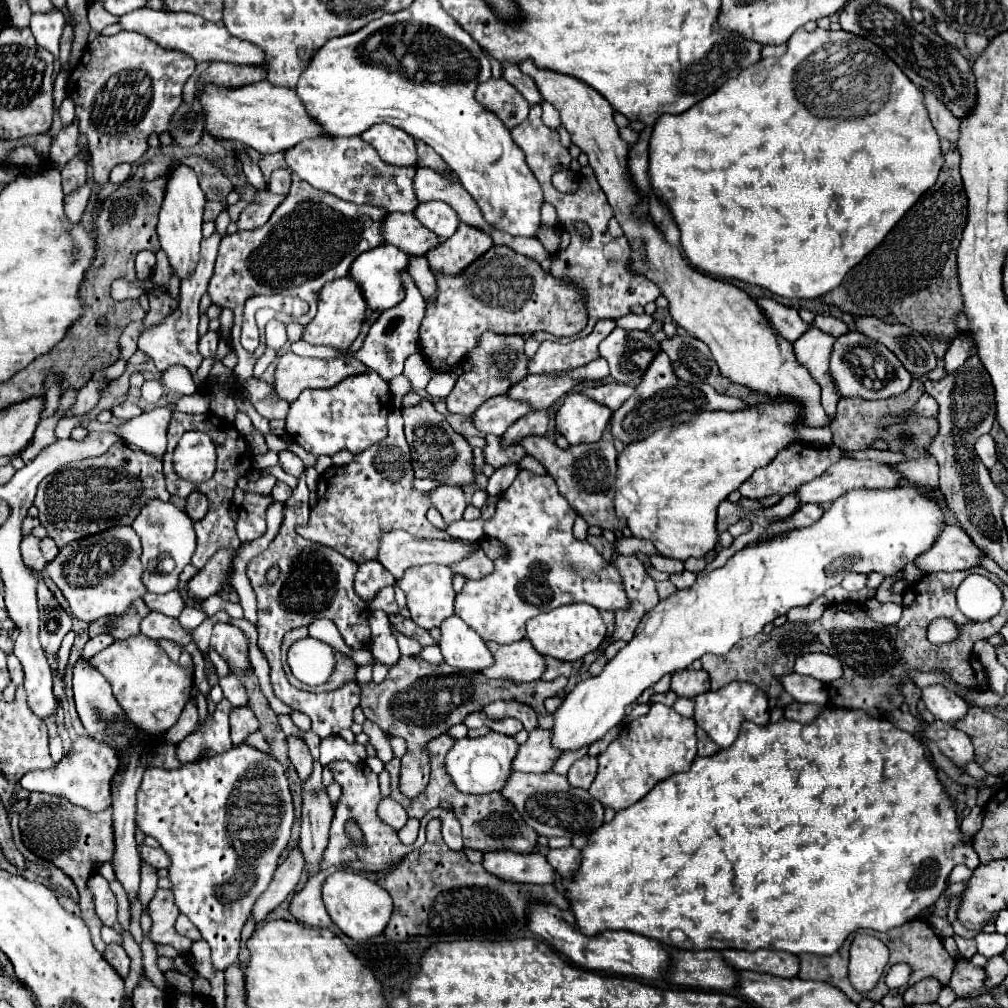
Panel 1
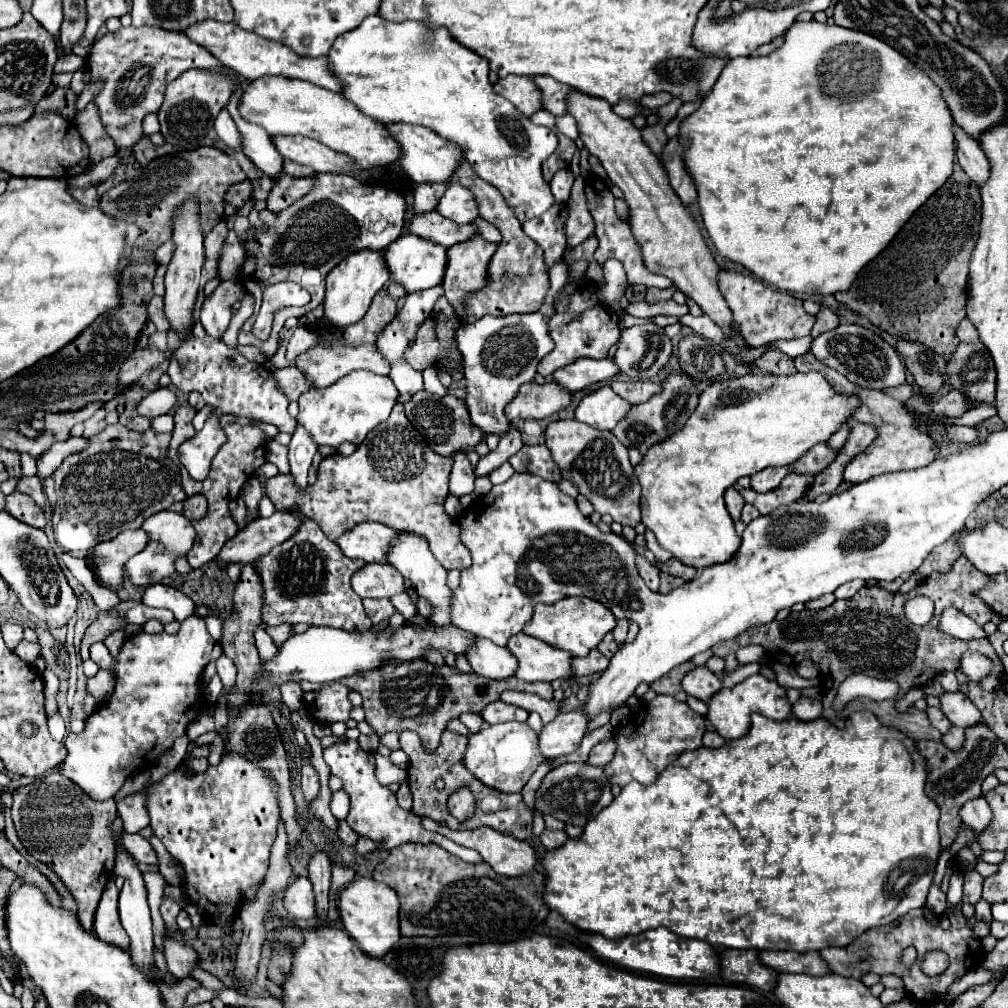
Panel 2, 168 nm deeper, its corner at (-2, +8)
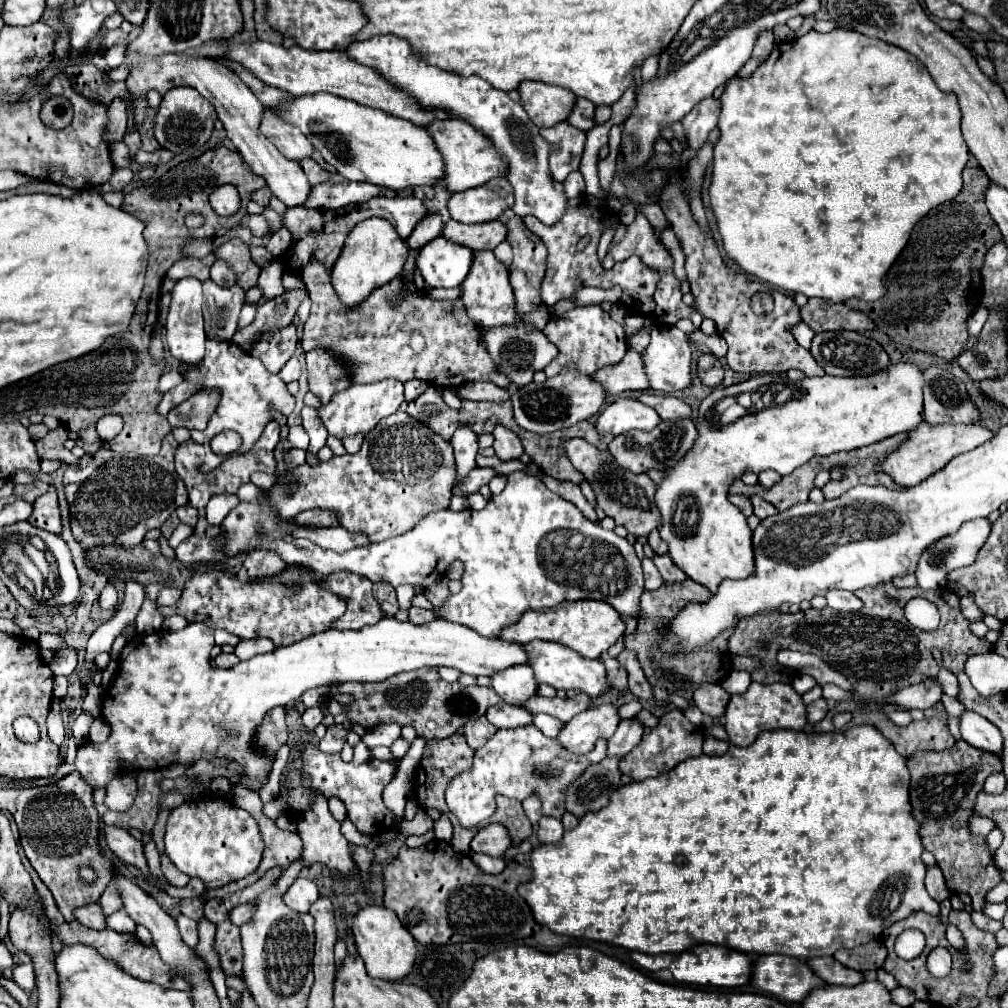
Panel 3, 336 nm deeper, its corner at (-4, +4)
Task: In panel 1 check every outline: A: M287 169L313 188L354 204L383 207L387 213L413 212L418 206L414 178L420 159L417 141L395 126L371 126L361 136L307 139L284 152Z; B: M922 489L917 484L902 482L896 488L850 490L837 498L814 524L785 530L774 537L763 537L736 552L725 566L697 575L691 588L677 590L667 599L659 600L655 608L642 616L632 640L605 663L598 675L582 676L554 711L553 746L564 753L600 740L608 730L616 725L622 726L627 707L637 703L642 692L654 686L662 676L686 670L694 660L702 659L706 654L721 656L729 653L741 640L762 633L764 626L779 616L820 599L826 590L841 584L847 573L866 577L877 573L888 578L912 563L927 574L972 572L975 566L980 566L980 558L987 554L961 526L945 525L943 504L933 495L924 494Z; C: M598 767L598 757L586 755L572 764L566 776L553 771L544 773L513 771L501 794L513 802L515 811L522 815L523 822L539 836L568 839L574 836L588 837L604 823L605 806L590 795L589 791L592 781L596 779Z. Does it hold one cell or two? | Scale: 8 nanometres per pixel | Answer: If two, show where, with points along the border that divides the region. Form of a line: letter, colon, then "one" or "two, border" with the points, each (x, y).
A: two, border (361, 136), (387, 164), (410, 166), (416, 169)
B: two, border (945, 525), (935, 542), (913, 562)
C: two, border (567, 775), (567, 779), (572, 785), (588, 790)

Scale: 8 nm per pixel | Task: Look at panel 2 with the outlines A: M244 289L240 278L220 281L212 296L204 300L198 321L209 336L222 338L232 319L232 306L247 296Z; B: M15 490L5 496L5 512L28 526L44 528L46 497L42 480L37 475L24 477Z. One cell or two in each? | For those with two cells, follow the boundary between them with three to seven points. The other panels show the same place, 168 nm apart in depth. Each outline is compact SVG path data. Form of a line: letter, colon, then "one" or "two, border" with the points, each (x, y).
A: one
B: two, border (16, 491), (25, 493), (43, 512)

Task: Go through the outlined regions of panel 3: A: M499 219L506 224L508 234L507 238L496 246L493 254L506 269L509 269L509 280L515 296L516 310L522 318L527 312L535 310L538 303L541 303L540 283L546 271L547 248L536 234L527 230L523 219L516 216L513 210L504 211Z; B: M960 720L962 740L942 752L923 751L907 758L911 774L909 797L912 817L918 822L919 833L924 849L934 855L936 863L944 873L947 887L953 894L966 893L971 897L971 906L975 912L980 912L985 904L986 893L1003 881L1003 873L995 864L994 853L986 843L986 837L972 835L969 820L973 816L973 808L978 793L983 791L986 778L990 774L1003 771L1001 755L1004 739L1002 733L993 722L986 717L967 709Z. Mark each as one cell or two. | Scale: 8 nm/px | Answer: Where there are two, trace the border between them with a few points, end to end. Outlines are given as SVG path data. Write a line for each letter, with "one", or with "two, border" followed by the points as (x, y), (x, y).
A: two, border (505, 240), (512, 250), (510, 269)
B: two, border (962, 740), (978, 749), (994, 753), (1000, 757)

